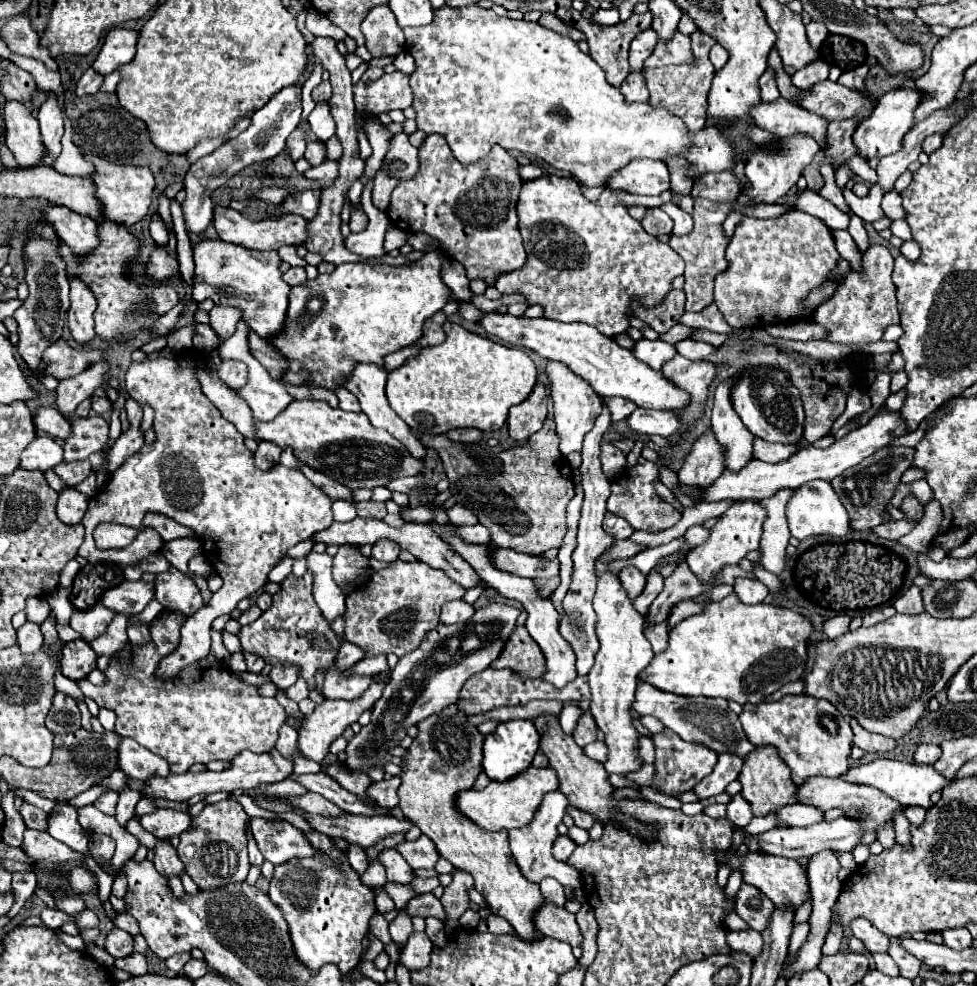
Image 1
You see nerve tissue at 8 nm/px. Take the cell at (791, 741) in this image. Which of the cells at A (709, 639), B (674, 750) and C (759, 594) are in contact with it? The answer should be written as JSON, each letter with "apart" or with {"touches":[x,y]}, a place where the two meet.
{"A":{"touches":[752,703]},"B":"apart","C":"apart"}

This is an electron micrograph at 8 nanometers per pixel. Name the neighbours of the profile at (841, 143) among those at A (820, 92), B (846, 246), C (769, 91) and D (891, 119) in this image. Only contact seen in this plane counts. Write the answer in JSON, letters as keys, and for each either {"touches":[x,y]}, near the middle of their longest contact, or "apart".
{"A":{"touches":[845,118]},"B":"apart","C":"apart","D":{"touches":[852,139]}}

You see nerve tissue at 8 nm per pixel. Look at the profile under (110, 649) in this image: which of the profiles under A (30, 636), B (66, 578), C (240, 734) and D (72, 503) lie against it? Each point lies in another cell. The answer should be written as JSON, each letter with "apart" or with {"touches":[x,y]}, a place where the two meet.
{"A":"apart","B":"apart","C":{"touches":[120,651]},"D":"apart"}

